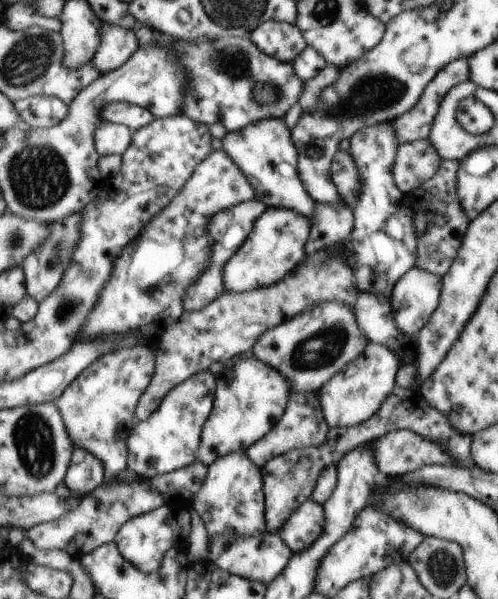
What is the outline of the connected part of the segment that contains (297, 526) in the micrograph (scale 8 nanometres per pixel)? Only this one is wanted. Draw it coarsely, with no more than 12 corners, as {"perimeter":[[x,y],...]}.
{"perimeter":[[305,501],[279,537],[293,554],[311,549],[323,533],[325,509]]}

